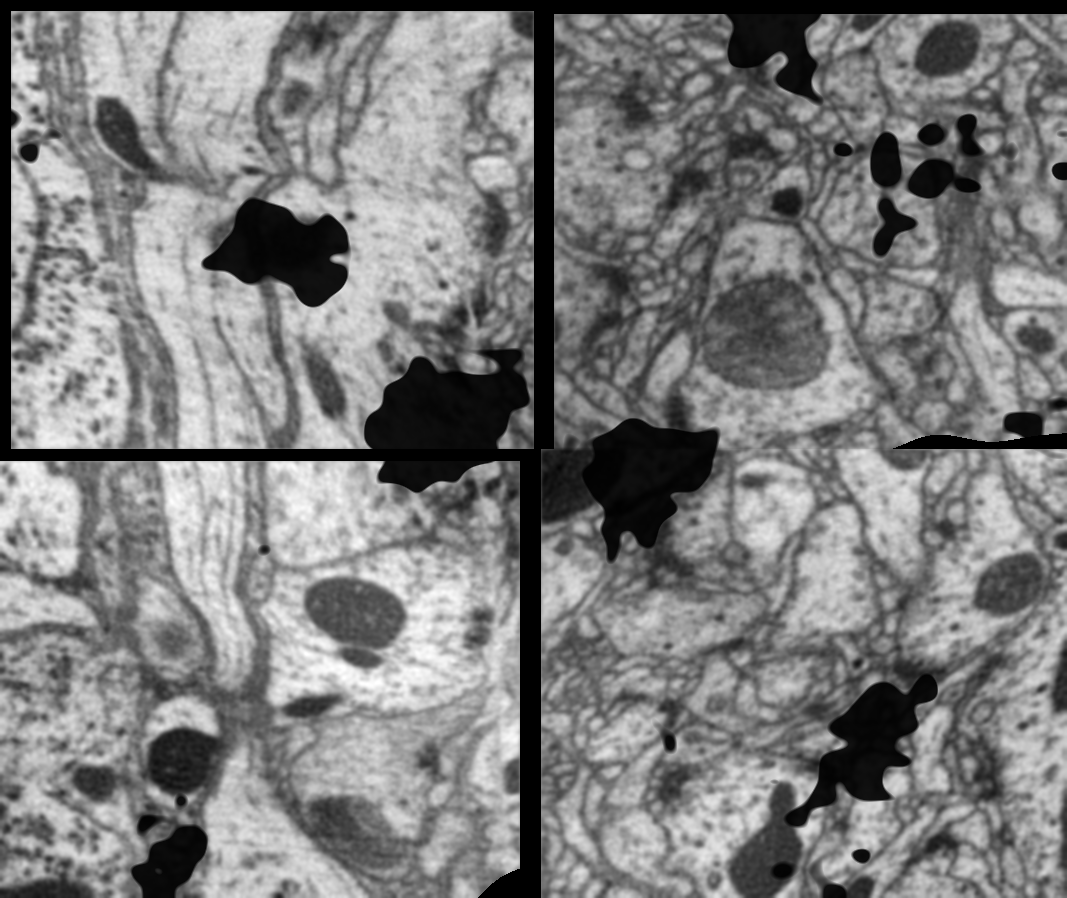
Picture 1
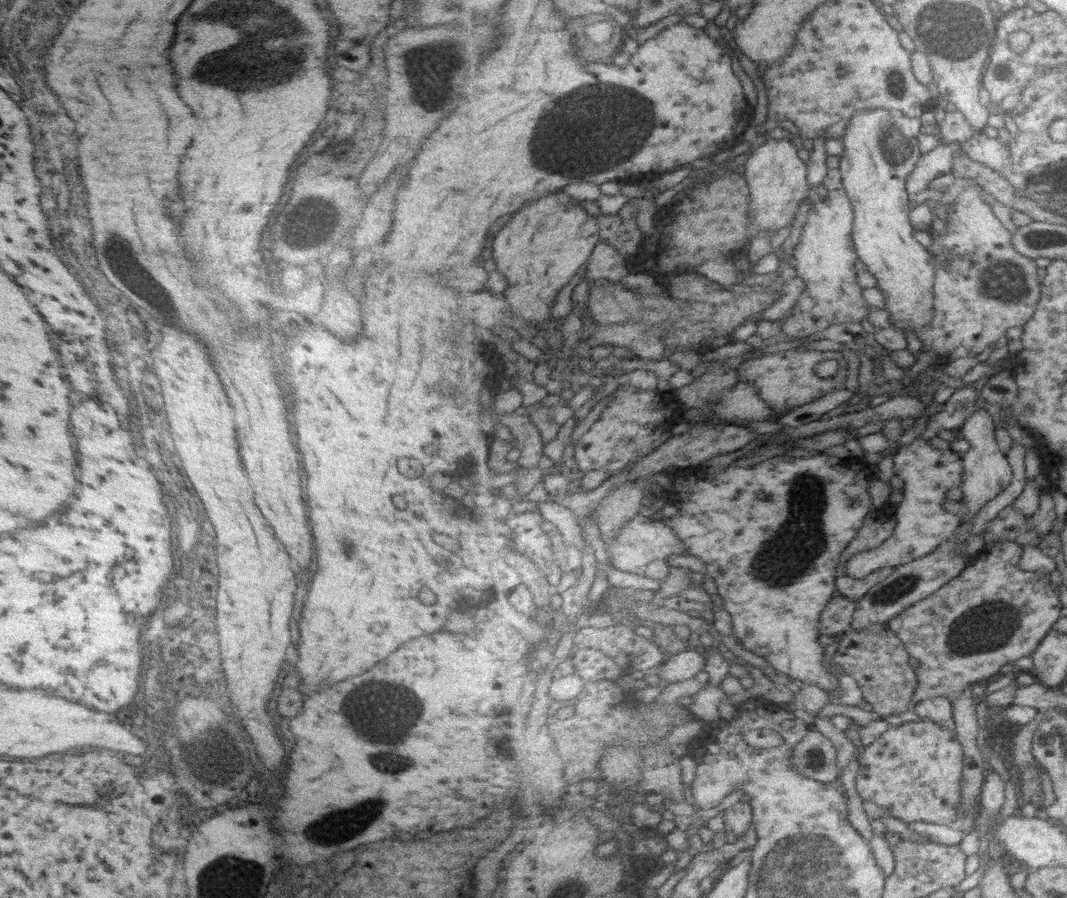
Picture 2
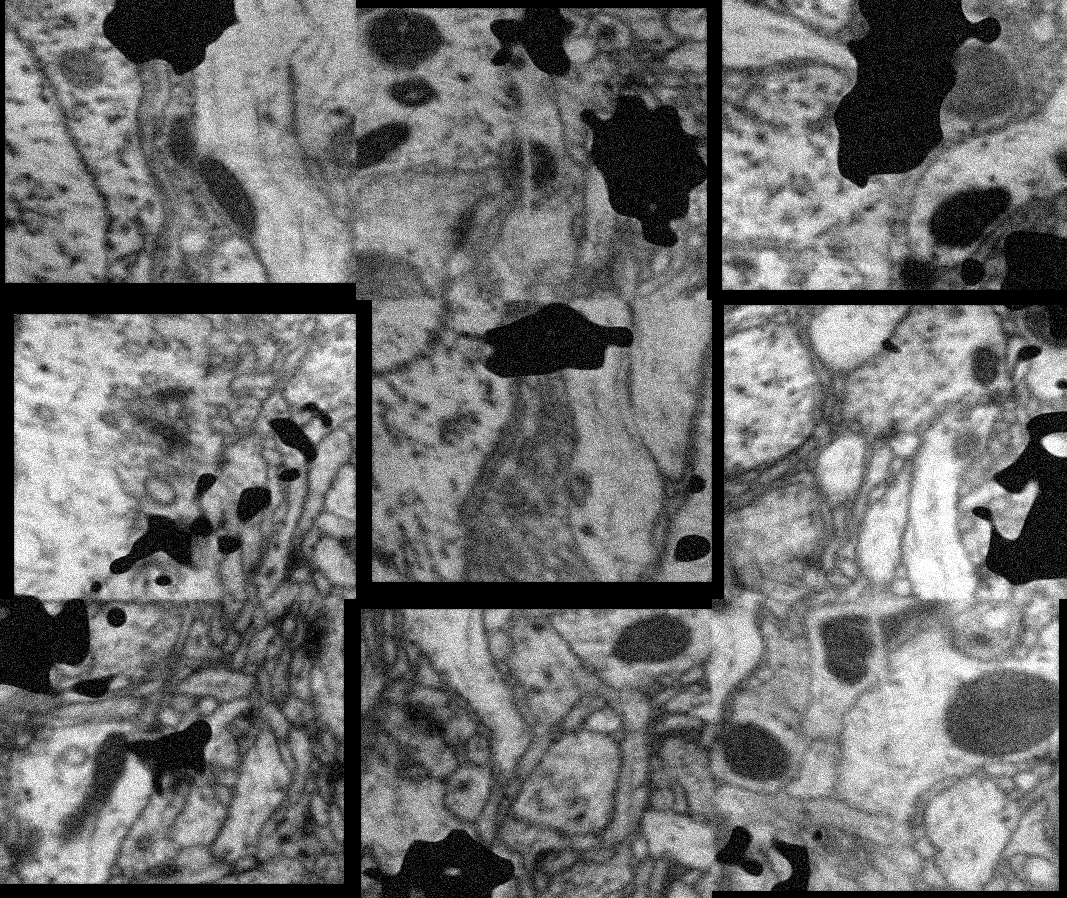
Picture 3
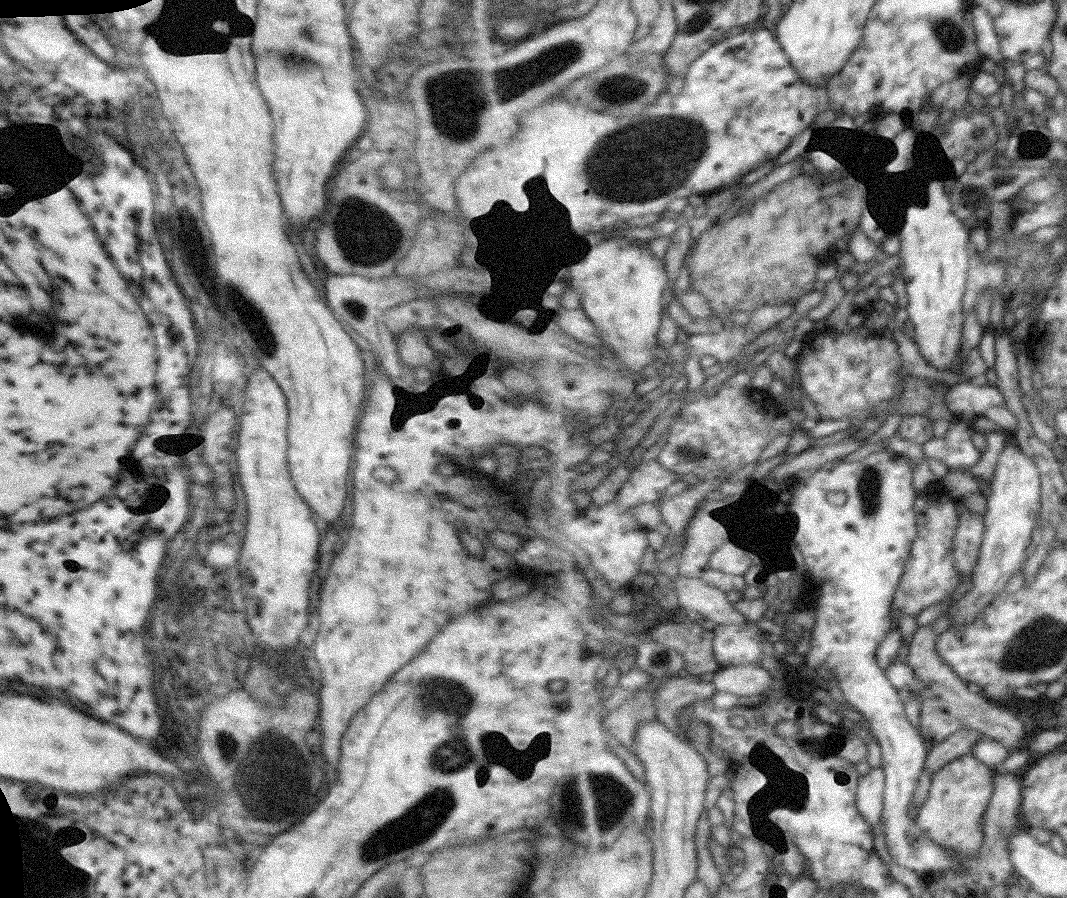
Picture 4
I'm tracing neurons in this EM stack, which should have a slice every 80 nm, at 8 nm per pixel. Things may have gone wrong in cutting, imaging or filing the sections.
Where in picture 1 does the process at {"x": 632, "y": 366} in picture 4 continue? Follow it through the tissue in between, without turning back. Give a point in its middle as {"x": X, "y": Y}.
{"x": 550, "y": 579}

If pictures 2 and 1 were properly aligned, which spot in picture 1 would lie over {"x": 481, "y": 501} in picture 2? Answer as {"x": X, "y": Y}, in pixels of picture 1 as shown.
{"x": 471, "y": 361}

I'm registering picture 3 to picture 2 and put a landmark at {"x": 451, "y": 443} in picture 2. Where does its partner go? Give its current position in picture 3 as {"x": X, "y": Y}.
{"x": 169, "y": 374}

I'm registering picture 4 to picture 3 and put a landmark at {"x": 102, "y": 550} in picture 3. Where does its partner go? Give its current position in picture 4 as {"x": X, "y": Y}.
{"x": 437, "y": 598}

